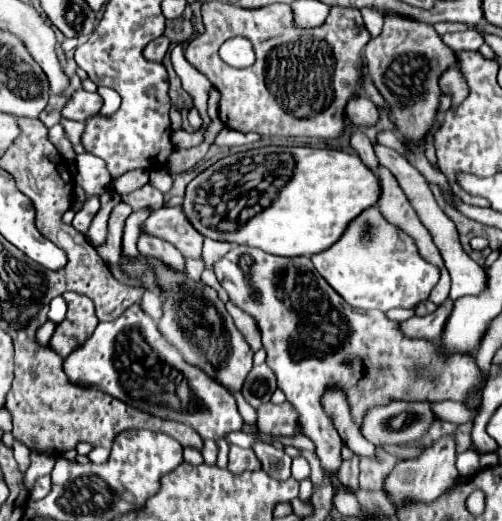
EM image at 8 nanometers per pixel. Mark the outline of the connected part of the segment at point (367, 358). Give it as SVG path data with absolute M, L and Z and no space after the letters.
M234 246L226 256L222 256L218 262L214 262L214 272L222 284L222 288L228 292L230 302L234 302L238 308L248 312L262 334L262 346L266 350L266 364L276 374L278 388L286 394L286 400L294 406L298 414L298 428L300 434L308 436L314 446L316 454L322 462L322 468L326 474L340 468L340 448L342 440L332 426L330 418L322 410L322 396L332 384L340 384L350 400L352 418L356 424L362 422L362 412L366 408L372 408L374 404L388 404L392 400L458 400L464 402L466 396L474 386L480 382L478 366L474 364L474 356L462 354L450 354L442 356L438 354L438 344L426 342L426 340L410 340L402 336L398 330L398 322L392 322L386 318L384 312L378 310L358 310L350 308L328 284L314 272L314 266L310 264L310 258L298 256L298 258L282 258L262 252L260 248L252 246Z

